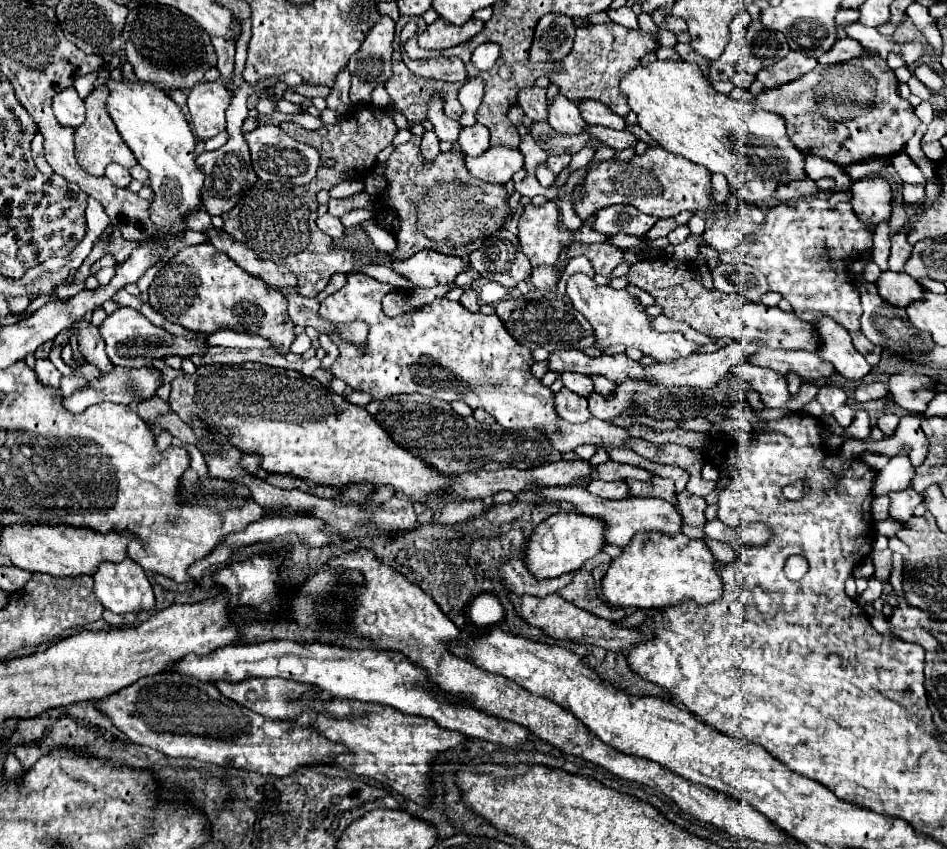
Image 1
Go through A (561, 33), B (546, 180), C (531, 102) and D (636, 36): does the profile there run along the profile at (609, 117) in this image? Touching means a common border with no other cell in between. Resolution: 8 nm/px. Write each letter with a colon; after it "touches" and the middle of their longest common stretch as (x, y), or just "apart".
A: apart
B: apart
C: apart
D: touches (604, 104)

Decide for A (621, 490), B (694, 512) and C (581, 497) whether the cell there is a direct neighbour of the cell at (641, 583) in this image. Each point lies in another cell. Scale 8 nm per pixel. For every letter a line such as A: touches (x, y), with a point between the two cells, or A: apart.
A: apart
B: touches (692, 537)
C: touches (649, 535)

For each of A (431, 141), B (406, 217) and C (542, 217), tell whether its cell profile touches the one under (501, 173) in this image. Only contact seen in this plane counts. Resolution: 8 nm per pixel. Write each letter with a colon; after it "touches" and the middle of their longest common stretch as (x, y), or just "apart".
A: apart
B: touches (476, 177)
C: apart

